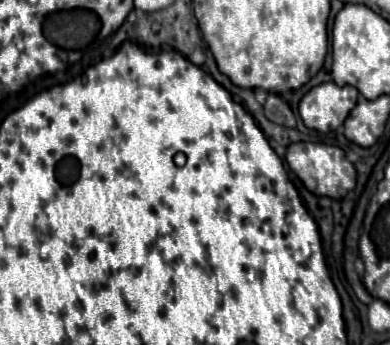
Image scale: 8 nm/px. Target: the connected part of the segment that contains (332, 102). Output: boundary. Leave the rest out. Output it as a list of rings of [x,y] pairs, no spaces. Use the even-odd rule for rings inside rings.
[[[323,82],[303,96],[299,114],[307,128],[317,132],[331,132],[331,128],[337,130],[345,122],[357,98],[359,92],[351,86],[339,88],[335,82]]]

